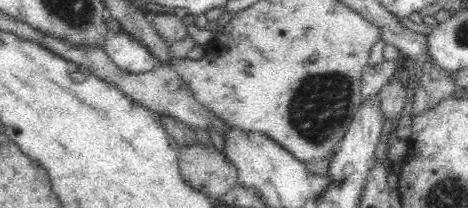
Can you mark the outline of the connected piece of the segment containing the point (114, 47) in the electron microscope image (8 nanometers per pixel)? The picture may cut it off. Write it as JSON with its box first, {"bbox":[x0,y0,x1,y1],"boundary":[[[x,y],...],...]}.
{"bbox":[103,29,157,73],"boundary":[[[109,29],[104,37],[103,48],[117,67],[129,73],[151,71],[157,65],[155,56],[145,47],[145,44],[123,29],[118,33]]]}

